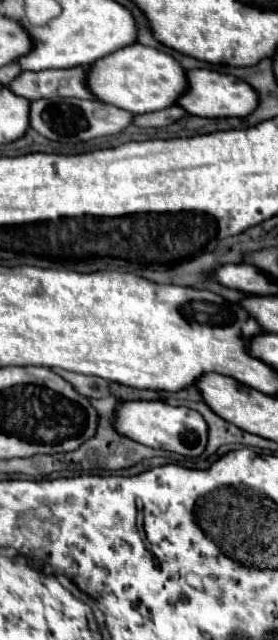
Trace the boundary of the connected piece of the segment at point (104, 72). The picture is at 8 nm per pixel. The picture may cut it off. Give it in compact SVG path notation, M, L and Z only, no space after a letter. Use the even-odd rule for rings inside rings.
M138 43L126 45L90 65L88 71L88 91L102 103L120 107L130 113L150 113L156 109L166 109L176 103L178 93L188 87L186 71L180 63L152 47L144 47ZM142 109L142 111L132 111Z

